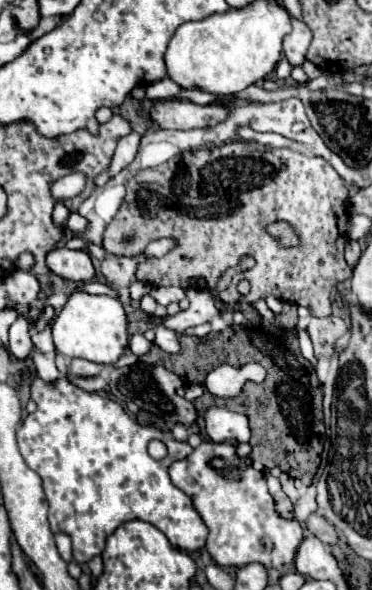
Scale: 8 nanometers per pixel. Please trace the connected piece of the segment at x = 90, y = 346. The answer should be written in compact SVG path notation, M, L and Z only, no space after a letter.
M73 291L53 323L53 343L55 349L65 357L81 357L99 365L115 365L129 345L123 305L109 295L87 295Z

